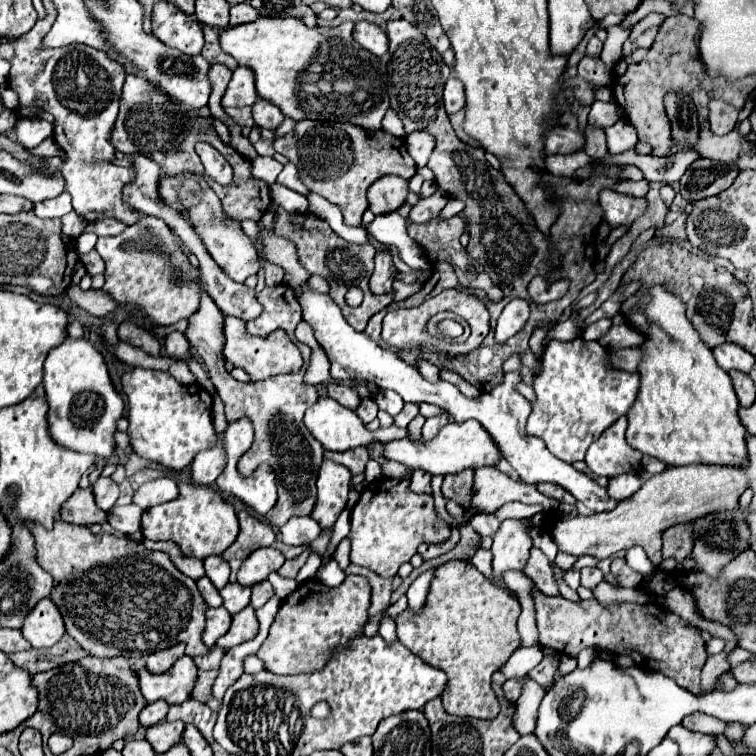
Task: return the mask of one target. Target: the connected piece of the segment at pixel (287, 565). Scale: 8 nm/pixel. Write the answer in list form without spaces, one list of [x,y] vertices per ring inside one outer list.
[[[306,546],[306,550],[304,550],[300,556],[292,558],[292,560],[286,560],[286,562],[284,562],[284,566],[278,570],[278,574],[280,574],[280,576],[286,576],[286,578],[296,578],[298,570],[302,568],[302,564],[306,562],[306,556],[308,556],[310,552],[312,552],[312,548],[310,548],[310,546]]]

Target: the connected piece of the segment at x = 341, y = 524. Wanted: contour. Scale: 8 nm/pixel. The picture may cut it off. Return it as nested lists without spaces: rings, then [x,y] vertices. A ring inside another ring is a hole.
[[[346,508],[346,512],[342,512],[342,516],[336,520],[332,542],[330,542],[328,550],[322,554],[322,558],[324,558],[324,560],[326,560],[328,556],[332,556],[332,554],[334,554],[334,550],[336,550],[336,546],[338,546],[338,542],[340,542],[344,536],[348,536],[348,532],[350,532],[350,514],[352,514],[352,512]],[[336,528],[338,528],[338,530],[336,530]]]

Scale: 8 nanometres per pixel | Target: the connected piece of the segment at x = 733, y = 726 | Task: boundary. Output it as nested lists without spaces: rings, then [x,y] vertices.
[[[738,722],[728,723],[728,730],[726,730],[724,735],[732,741],[734,746],[737,746],[737,747],[741,746],[740,740],[744,732],[742,727],[743,726]]]

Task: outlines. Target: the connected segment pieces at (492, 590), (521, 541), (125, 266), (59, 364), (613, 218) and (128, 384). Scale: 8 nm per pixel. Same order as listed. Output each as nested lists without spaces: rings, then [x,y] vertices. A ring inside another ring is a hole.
[[[450,560],[438,566],[434,580],[430,584],[430,594],[426,606],[420,614],[412,614],[404,610],[396,618],[398,640],[410,648],[416,656],[442,668],[448,674],[448,686],[442,694],[442,702],[446,712],[456,716],[472,716],[472,718],[496,718],[500,712],[500,702],[492,690],[492,674],[498,672],[512,652],[520,648],[520,634],[516,628],[516,620],[520,616],[520,602],[508,590],[492,584],[476,566],[468,560]]]
[[[504,520],[500,530],[494,536],[494,544],[490,552],[494,554],[492,560],[492,574],[494,578],[502,580],[504,572],[508,570],[522,570],[530,558],[532,540],[526,534],[526,526],[530,520]]]
[[[146,216],[146,220],[128,226],[120,236],[99,237],[96,250],[106,262],[102,290],[112,294],[122,308],[128,302],[138,304],[154,324],[174,324],[196,312],[200,270],[192,268],[174,234],[162,220]]]
[[[66,338],[66,342],[52,348],[44,362],[44,392],[46,392],[46,402],[50,406],[50,410],[48,410],[50,438],[58,446],[80,452],[80,454],[94,454],[104,460],[114,456],[114,452],[116,452],[114,434],[116,434],[116,424],[124,414],[124,398],[114,388],[112,378],[106,368],[106,362],[102,358],[102,354],[92,344],[88,344],[86,340]]]
[[[604,188],[600,192],[600,206],[602,206],[602,222],[610,228],[630,226],[636,218],[644,216],[648,210],[646,198],[634,198],[630,194],[620,194],[616,190]]]
[[[132,368],[122,376],[122,386],[128,398],[130,444],[138,456],[156,460],[172,470],[182,470],[198,452],[216,444],[212,396],[200,384],[180,384],[166,372]]]

